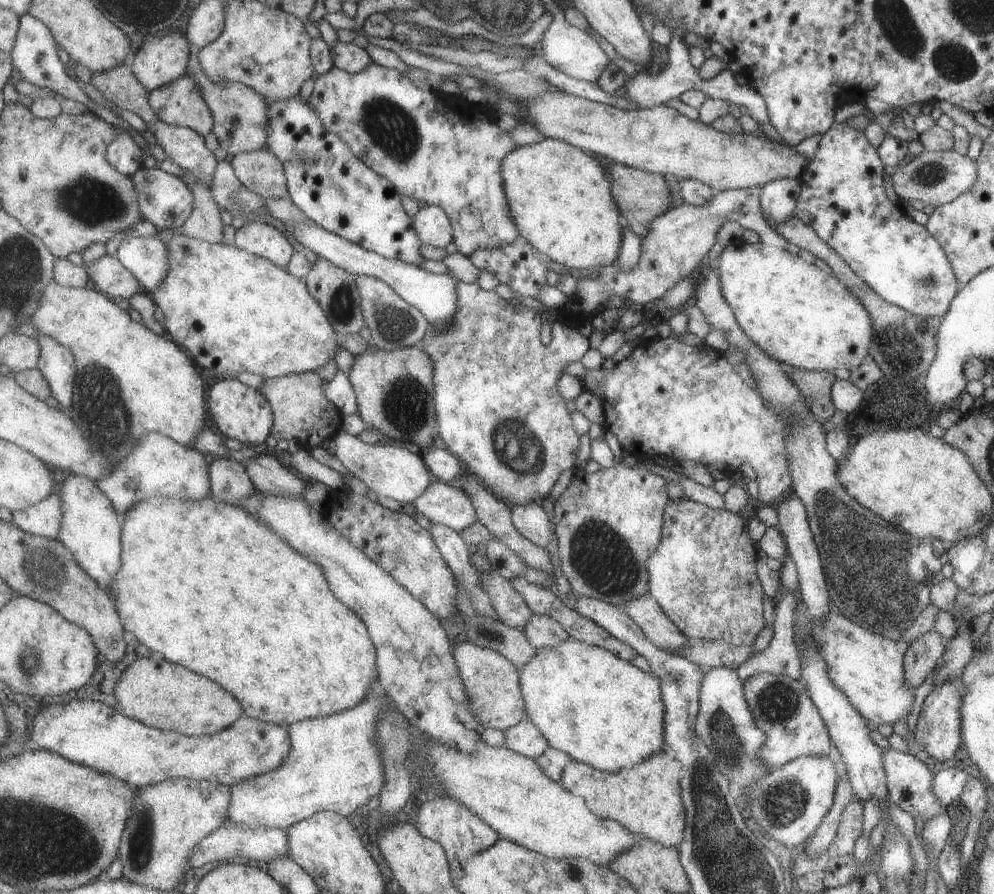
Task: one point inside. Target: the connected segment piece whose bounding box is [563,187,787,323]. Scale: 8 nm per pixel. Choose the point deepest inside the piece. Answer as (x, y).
(676, 241)

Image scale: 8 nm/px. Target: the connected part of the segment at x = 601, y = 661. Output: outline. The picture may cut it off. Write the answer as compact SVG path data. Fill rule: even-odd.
M571 638L567 642L563 642L563 644L559 644L559 646L553 646L553 648L537 649L535 658L531 662L527 662L520 669L520 679L521 690L525 697L530 720L537 725L537 728L541 729L541 732L545 733L545 738L547 738L551 747L566 752L577 761L581 760L581 762L593 768L601 768L605 772L615 772L615 770L621 770L621 768L631 768L631 764L637 765L639 760L645 758L647 754L651 755L651 752L655 752L659 748L665 748L662 741L661 728L663 712L665 712L661 702L661 682L659 682L659 679L653 673L641 671L641 669L633 666L633 664L625 662L616 654L609 652L609 649L588 645L585 642Z

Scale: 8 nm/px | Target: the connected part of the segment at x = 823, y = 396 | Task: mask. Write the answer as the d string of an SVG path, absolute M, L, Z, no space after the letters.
M781 364L787 376L793 381L803 397L803 402L810 409L815 420L821 425L830 418L836 408L829 396L831 385L836 375L832 371L806 371Z

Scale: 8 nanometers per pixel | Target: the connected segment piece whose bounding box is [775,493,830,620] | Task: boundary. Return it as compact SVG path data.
M790 493L778 504L775 512L778 518L775 527L781 533L785 541L787 555L793 560L796 568L799 592L801 592L800 601L806 604L810 620L821 620L829 612L830 596L819 553L809 528L805 506L797 496Z

